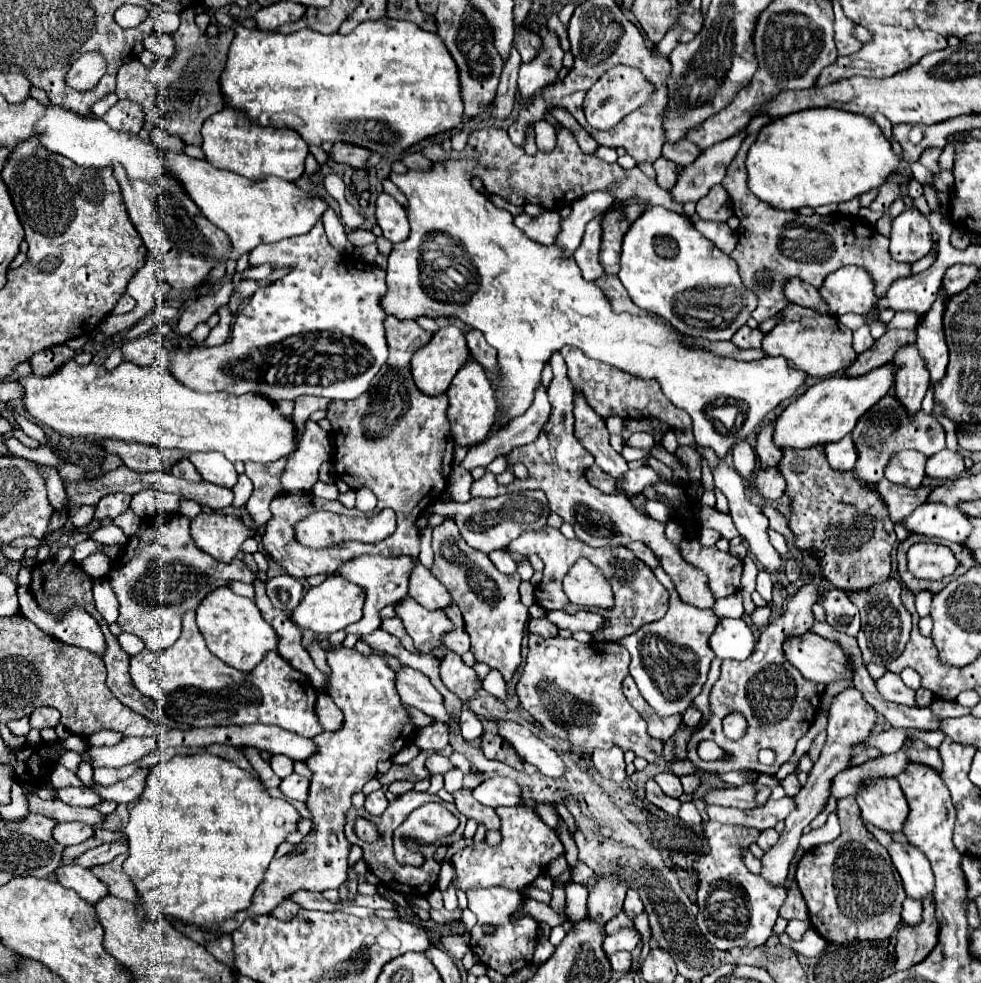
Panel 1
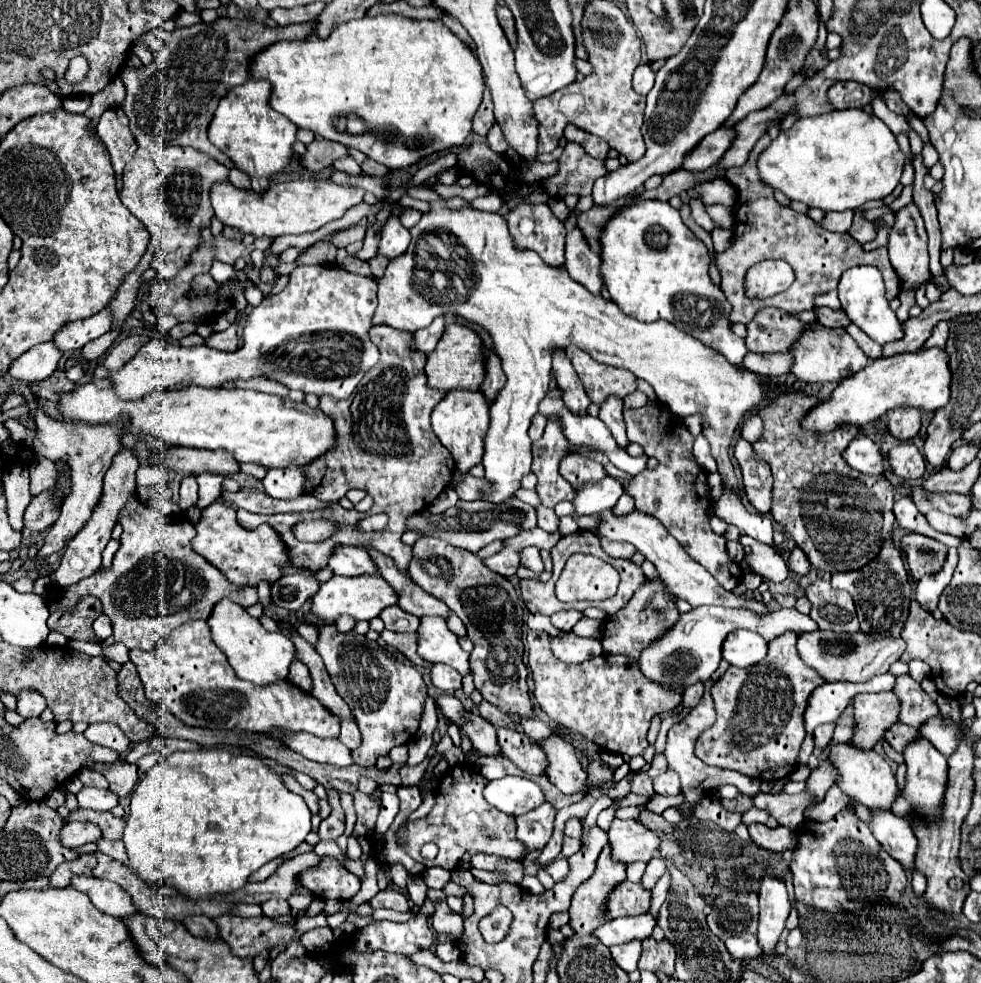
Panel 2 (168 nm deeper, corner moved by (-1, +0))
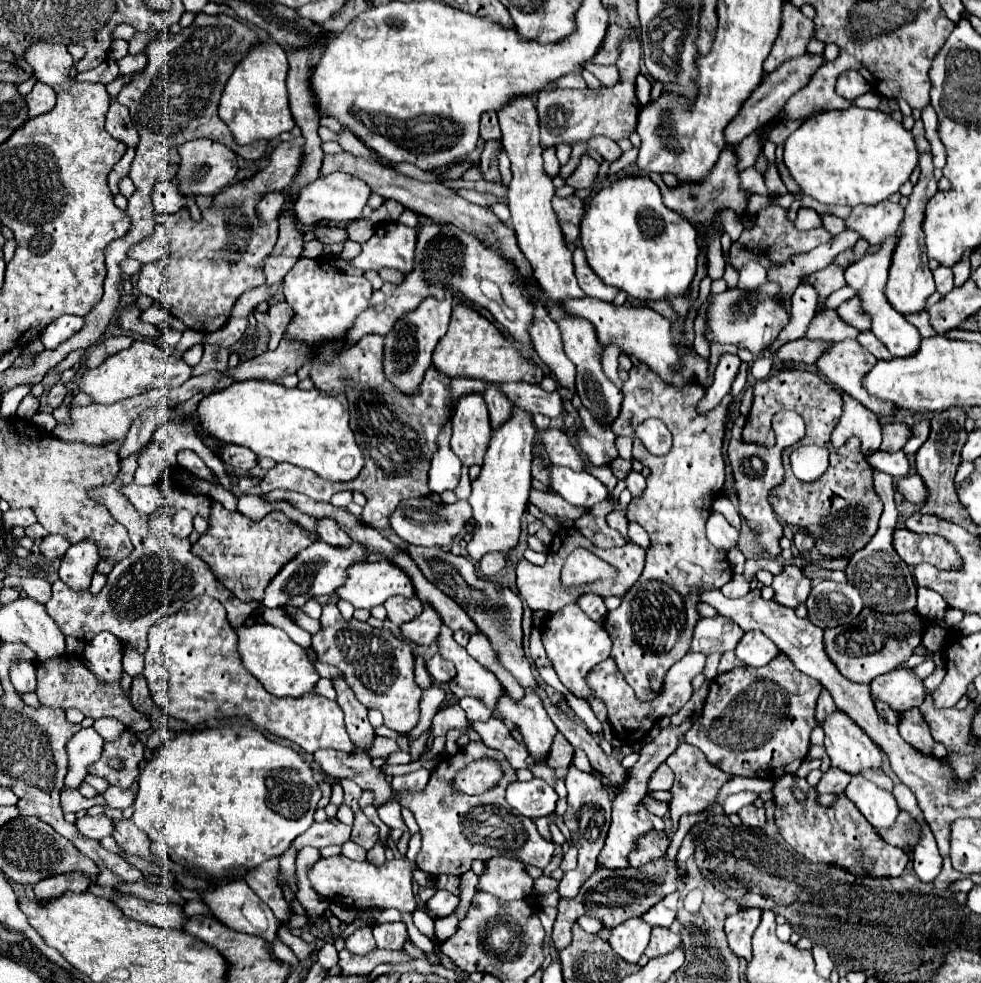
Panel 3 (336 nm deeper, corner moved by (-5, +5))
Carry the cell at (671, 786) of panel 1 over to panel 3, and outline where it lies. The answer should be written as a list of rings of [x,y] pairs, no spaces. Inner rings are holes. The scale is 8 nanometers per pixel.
[[[660,764],[658,770],[650,776],[648,780],[648,792],[656,792],[656,790],[670,790],[674,782],[674,772],[670,770],[670,766]]]

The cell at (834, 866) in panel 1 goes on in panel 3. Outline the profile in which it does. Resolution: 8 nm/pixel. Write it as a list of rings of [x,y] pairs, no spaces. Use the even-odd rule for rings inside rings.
[[[798,778],[796,786],[808,792],[806,802],[796,802],[788,788],[776,790],[776,826],[782,838],[804,858],[810,862],[822,864],[838,864],[846,868],[854,876],[872,876],[872,878],[898,878],[906,864],[908,854],[896,846],[886,844],[874,828],[862,818],[860,810],[846,798],[846,794],[838,794],[836,802],[830,806],[822,806],[818,802],[818,794],[814,786],[806,782],[806,778]]]

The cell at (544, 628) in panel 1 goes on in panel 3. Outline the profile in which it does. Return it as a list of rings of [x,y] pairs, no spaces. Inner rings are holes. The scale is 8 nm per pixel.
[[[584,594],[582,598],[578,598],[578,604],[592,620],[604,620],[608,612],[604,606],[604,598],[600,594]]]

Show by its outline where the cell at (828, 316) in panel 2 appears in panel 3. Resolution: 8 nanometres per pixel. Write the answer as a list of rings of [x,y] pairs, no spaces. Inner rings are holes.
[[[854,296],[854,298],[846,300],[844,304],[840,304],[838,314],[840,314],[840,318],[844,318],[850,326],[854,326],[858,330],[868,330],[870,324],[872,324],[870,316],[862,310],[862,302],[860,302],[858,296]]]

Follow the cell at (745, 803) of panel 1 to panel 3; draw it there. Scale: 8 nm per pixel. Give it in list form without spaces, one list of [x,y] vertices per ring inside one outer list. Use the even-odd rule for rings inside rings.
[[[830,766],[830,770],[824,772],[824,776],[822,776],[822,780],[820,780],[820,784],[818,784],[816,788],[818,788],[820,794],[828,794],[828,792],[840,794],[840,792],[844,792],[844,788],[850,784],[850,780],[852,780],[850,774],[846,774],[844,770],[840,772],[838,768],[832,768],[832,766]]]

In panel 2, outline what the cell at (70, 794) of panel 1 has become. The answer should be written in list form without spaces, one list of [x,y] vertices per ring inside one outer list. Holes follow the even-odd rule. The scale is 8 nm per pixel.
[[[84,787],[76,793],[78,805],[82,809],[94,809],[94,811],[110,811],[114,805],[118,805],[118,795],[114,795],[110,789],[96,789],[96,787]]]

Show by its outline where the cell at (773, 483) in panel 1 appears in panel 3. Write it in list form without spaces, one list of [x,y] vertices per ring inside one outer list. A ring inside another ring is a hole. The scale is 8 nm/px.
[[[736,416],[732,420],[730,442],[728,442],[728,462],[732,468],[732,488],[740,500],[740,516],[748,524],[748,528],[758,534],[758,546],[768,552],[770,556],[778,556],[782,552],[780,538],[782,538],[782,524],[776,518],[776,512],[770,504],[770,490],[784,482],[784,466],[782,466],[782,448],[780,446],[762,446],[754,442],[742,440],[744,430],[744,416]]]

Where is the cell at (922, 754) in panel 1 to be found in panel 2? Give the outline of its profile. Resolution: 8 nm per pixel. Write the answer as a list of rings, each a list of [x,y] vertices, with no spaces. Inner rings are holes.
[[[894,723],[894,727],[890,727],[884,735],[884,739],[898,751],[898,753],[904,753],[904,749],[914,743],[916,739],[920,739],[920,731],[910,727],[910,725],[904,725],[904,723]]]

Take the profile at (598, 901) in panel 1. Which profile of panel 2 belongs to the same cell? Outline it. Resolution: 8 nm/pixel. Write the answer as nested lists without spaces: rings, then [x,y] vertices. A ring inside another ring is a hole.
[[[614,819],[610,825],[612,859],[618,863],[642,861],[648,863],[658,851],[658,837],[654,831],[640,825],[636,819]]]

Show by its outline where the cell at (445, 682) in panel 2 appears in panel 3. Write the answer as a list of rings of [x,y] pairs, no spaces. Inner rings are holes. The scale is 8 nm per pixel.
[[[436,652],[436,654],[426,662],[426,670],[428,670],[428,674],[430,674],[436,682],[440,682],[440,684],[450,682],[450,680],[454,678],[454,674],[456,674],[454,664],[448,662],[448,660],[444,660],[444,658],[440,656],[440,652]]]

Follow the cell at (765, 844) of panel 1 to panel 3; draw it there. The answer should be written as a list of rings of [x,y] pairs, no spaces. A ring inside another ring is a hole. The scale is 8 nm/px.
[[[754,804],[740,808],[738,816],[740,816],[742,824],[746,824],[746,826],[764,826],[764,822],[766,822],[764,808],[756,808]]]

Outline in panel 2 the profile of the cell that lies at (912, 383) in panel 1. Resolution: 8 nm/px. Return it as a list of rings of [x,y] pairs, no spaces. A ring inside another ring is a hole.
[[[896,407],[886,413],[888,431],[898,439],[912,439],[922,425],[922,409],[920,407]]]

